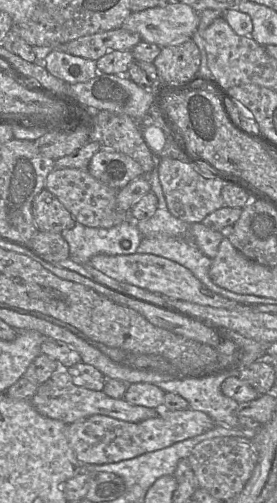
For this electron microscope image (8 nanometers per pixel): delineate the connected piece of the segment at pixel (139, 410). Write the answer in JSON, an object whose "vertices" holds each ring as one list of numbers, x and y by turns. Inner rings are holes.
{"vertices":[[60,368,46,382,38,386,30,400,33,407,43,416,71,424,93,415,105,415,126,422,141,422,158,415,161,409,133,405,124,398,112,398,103,390,95,391,74,384,69,372]]}

